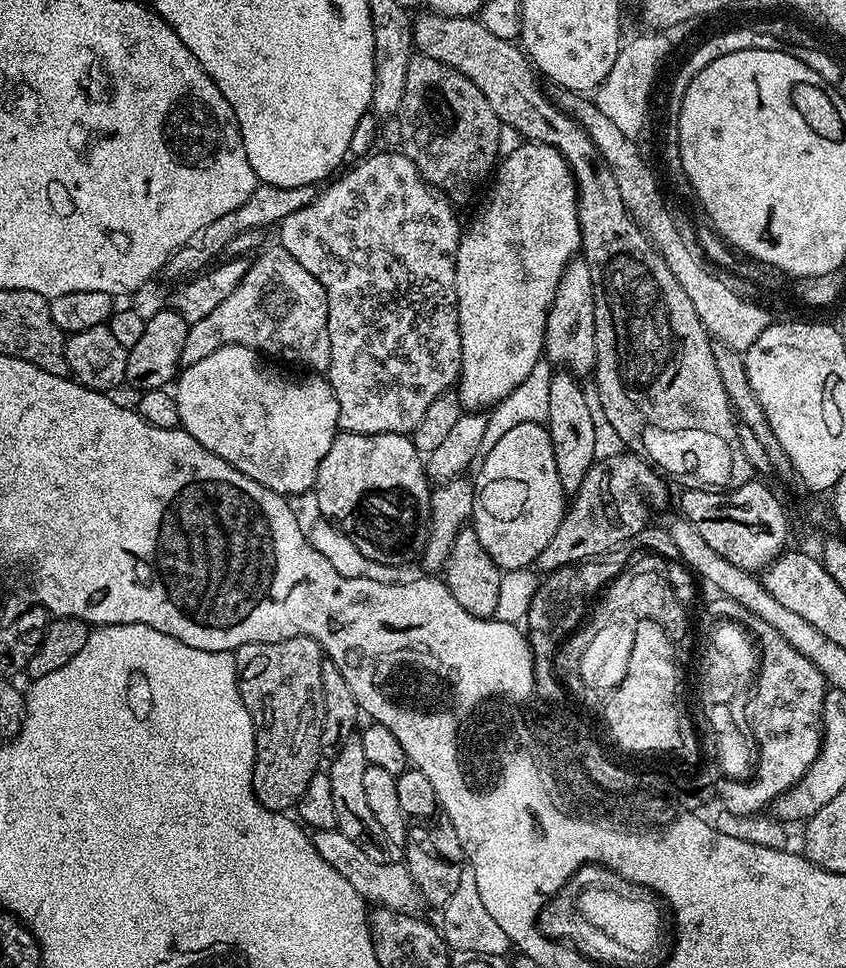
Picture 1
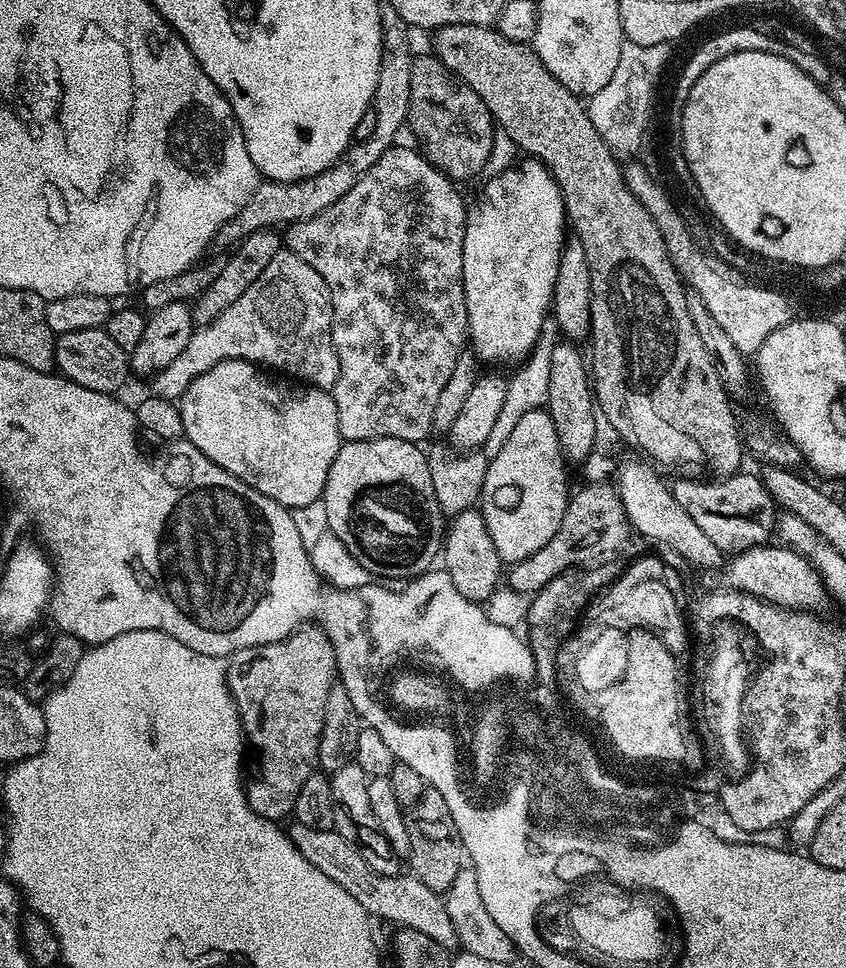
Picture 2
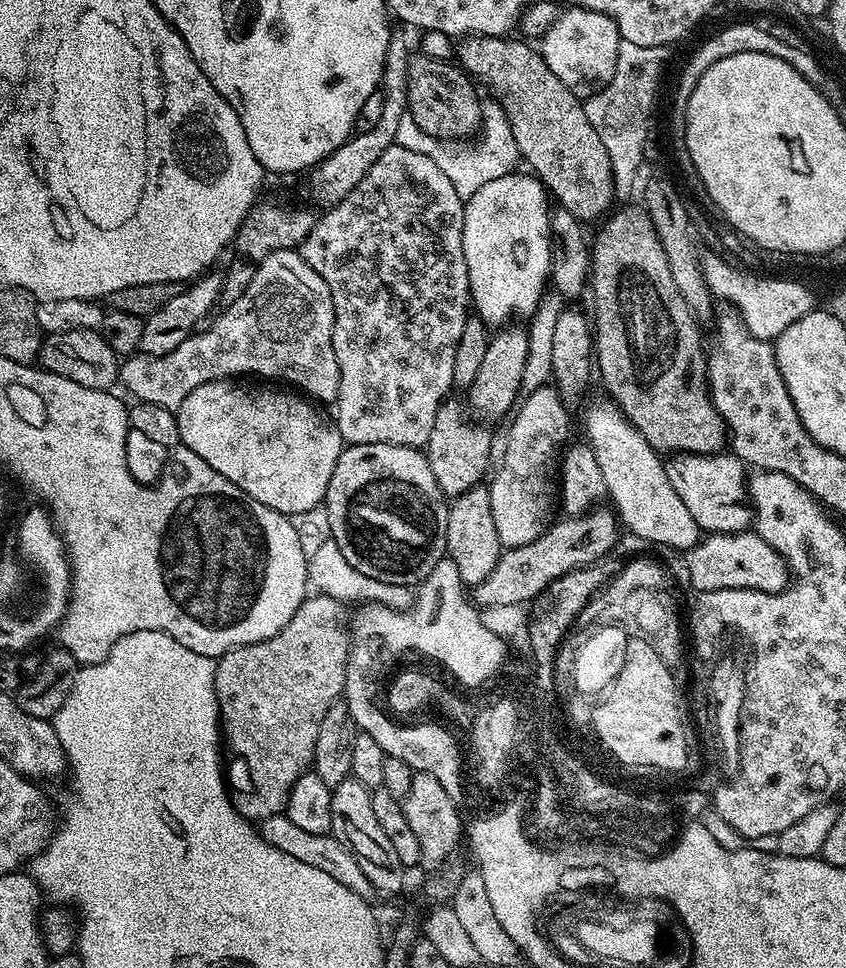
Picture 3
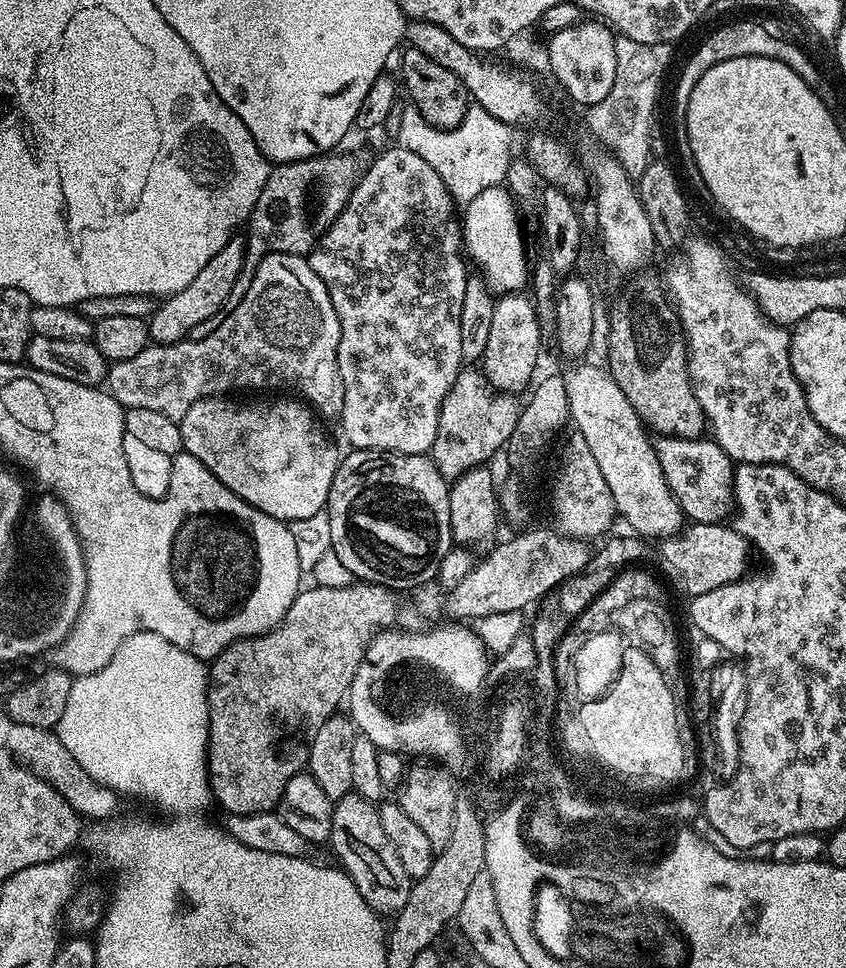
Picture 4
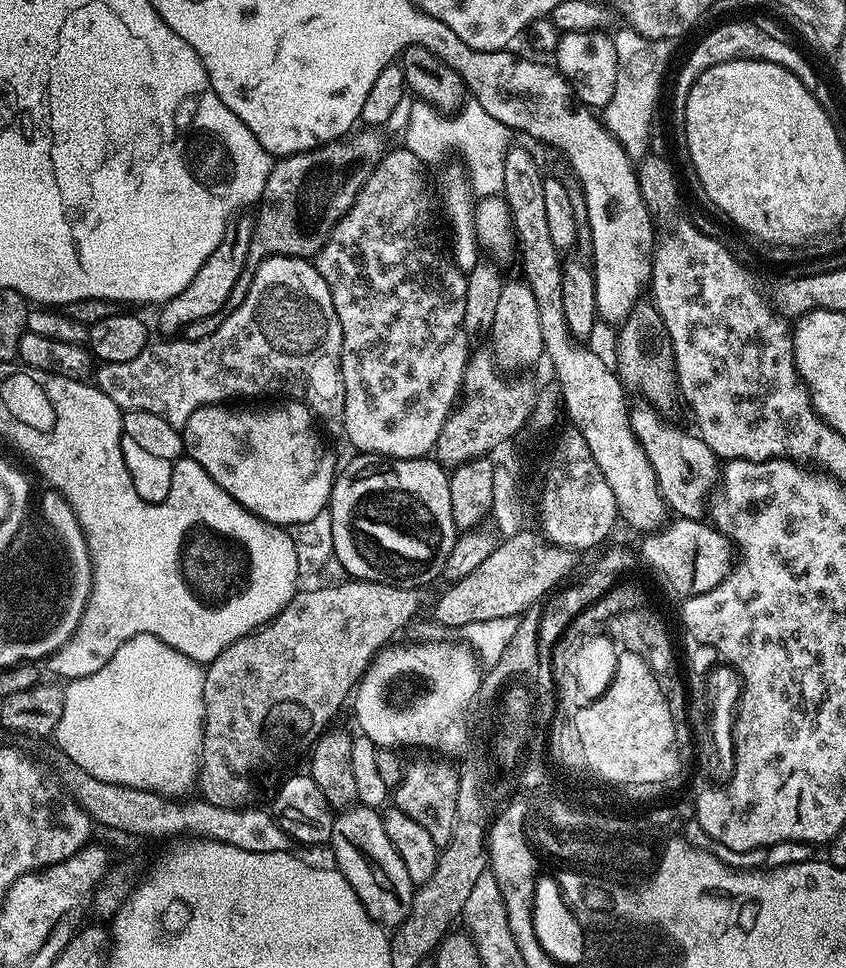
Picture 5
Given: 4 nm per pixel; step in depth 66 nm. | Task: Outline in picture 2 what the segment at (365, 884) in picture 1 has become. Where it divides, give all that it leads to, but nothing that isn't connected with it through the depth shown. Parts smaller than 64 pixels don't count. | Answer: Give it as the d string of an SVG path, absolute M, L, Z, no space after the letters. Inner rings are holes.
M295 822L289 824L286 831L298 854L302 854L302 858L306 858L310 866L318 866L318 870L322 870L326 878L338 882L338 886L342 886L346 894L351 894L358 901L358 906L368 911L369 916L377 921L389 920L392 926L422 930L426 938L434 938L434 942L438 942L438 946L443 948L452 950L457 947L454 922L450 922L450 914L446 914L444 896L441 893L430 890L430 886L411 874L396 876L397 874L374 871L366 858L362 858L359 850L335 830L314 830Z

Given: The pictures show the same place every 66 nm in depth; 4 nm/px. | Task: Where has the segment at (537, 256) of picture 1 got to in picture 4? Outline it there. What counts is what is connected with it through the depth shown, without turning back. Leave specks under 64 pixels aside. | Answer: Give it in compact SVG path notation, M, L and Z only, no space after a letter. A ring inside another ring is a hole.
M499 186L482 190L466 204L462 212L462 234L471 263L477 264L479 275L493 293L519 293L530 280L528 252L524 249L524 232L520 229L518 207L507 187ZM465 210L465 212L464 212ZM473 260L473 261L472 261Z

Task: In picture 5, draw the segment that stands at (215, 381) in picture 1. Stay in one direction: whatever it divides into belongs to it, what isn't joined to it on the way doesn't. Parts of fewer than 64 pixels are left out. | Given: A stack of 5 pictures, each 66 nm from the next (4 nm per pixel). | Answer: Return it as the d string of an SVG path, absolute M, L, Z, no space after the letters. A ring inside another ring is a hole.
M284 402L288 404L276 404L273 408L244 408L239 412L238 409L232 408L236 406L225 406L224 404L211 404L210 406L202 406L198 410L194 410L194 414L190 414L190 418L184 423L182 435L184 438L184 450L187 459L193 460L202 466L202 470L206 472L218 484L222 486L222 490L226 490L226 494L230 494L232 500L240 503L241 507L253 515L265 520L267 524L277 526L295 526L302 522L310 522L310 518L314 518L314 514L325 511L329 507L332 499L332 481L335 480L338 471L338 464L332 461L330 453L324 449L324 444L320 441L320 436L316 433L314 417L312 411L306 407L303 402Z

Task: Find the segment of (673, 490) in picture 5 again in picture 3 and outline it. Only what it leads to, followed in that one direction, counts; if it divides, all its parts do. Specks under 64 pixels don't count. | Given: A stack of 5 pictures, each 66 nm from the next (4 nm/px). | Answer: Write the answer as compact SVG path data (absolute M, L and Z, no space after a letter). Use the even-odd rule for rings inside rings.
M731 452L714 455L677 453L666 463L667 478L694 517L701 531L711 534L747 531L754 522L751 505L746 501L748 468Z

